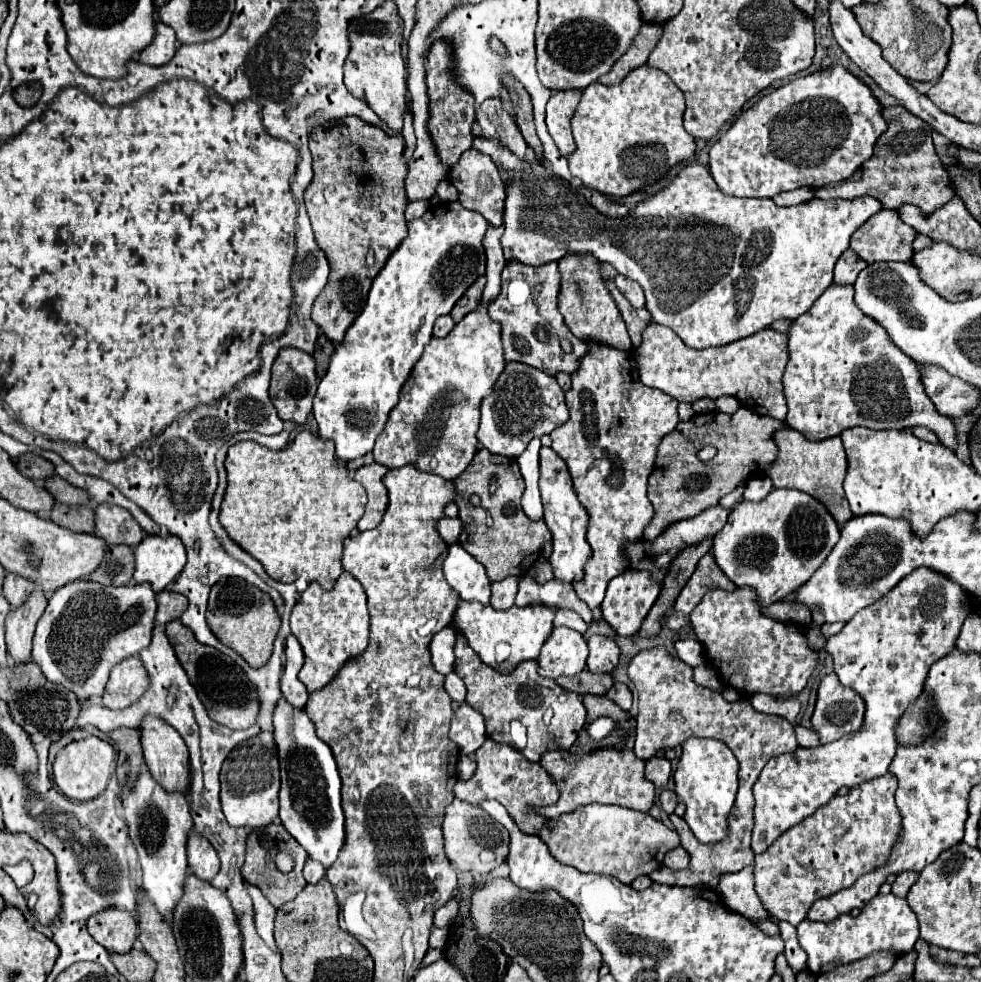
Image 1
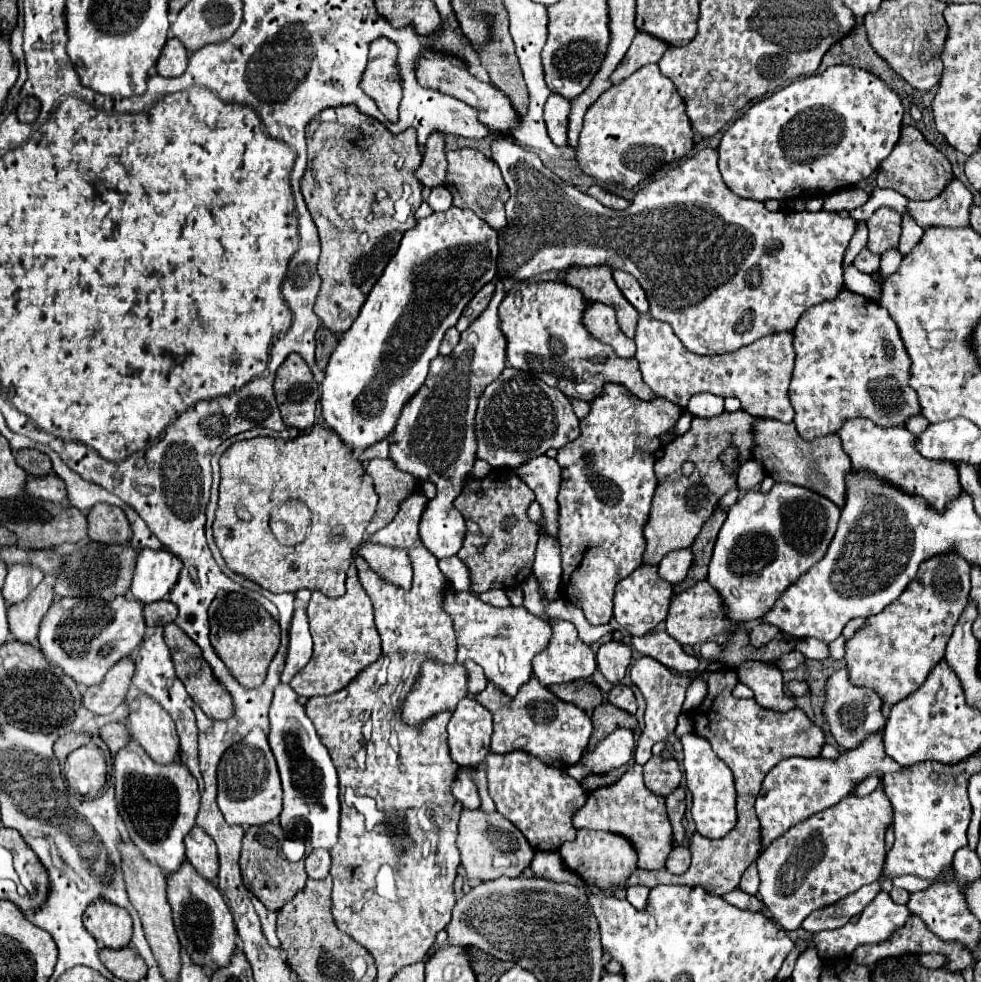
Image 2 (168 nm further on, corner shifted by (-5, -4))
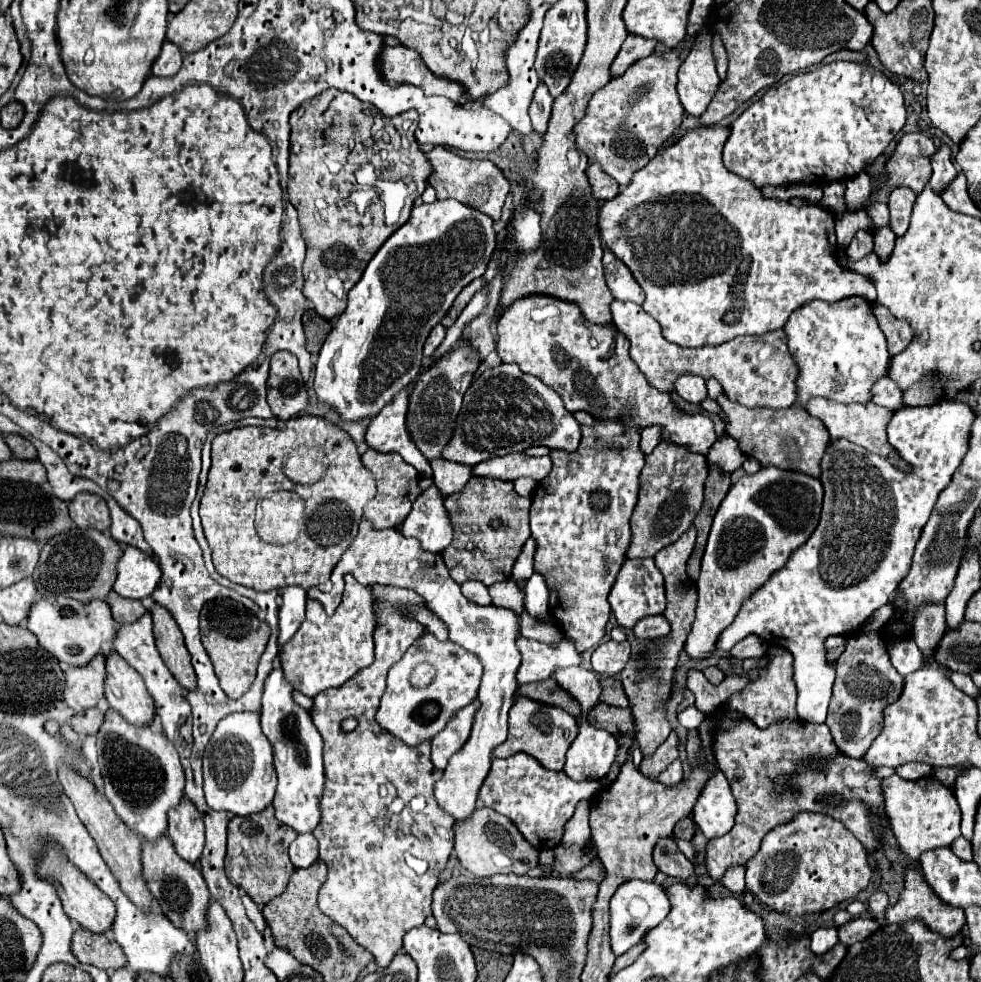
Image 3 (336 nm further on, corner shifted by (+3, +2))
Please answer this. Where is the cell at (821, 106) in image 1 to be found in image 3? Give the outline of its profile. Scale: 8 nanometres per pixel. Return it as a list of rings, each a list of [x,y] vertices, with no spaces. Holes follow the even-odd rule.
[[[835,61],[817,69],[809,69],[791,77],[789,81],[769,87],[765,95],[749,105],[735,123],[731,123],[731,135],[723,149],[725,167],[733,173],[751,179],[757,187],[765,185],[791,185],[791,183],[815,183],[851,179],[863,171],[863,167],[875,161],[893,137],[903,129],[907,119],[903,93],[885,73],[865,63]]]

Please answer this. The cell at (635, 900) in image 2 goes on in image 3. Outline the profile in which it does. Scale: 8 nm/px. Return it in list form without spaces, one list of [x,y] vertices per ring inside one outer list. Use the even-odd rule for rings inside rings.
[[[633,879],[623,883],[611,897],[609,905],[609,941],[615,957],[623,955],[633,945],[637,945],[653,927],[657,927],[669,915],[669,911],[671,911],[669,897],[665,889],[655,881]]]

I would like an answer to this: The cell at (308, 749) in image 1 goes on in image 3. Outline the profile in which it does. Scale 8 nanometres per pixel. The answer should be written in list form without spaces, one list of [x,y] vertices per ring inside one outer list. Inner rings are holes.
[[[273,669],[265,679],[261,727],[269,739],[275,755],[277,769],[277,791],[273,799],[275,817],[293,827],[297,833],[311,833],[319,823],[319,797],[323,791],[323,741],[315,729],[309,711],[293,701],[293,687],[283,677],[283,669]]]

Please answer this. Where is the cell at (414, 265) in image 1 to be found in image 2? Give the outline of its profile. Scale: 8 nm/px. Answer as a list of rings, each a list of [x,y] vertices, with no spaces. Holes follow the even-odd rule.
[[[451,207],[445,213],[433,213],[419,219],[417,225],[403,235],[399,251],[371,289],[359,317],[335,347],[321,383],[321,409],[325,423],[345,445],[353,451],[365,451],[393,431],[403,403],[407,403],[407,399],[411,399],[411,395],[423,385],[429,373],[429,363],[439,355],[445,331],[457,323],[471,297],[493,279],[497,271],[497,255],[497,231],[471,209]]]

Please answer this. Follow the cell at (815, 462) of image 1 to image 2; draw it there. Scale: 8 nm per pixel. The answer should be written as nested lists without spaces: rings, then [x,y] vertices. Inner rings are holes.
[[[757,419],[753,429],[757,443],[753,457],[763,463],[767,475],[771,475],[777,483],[807,487],[833,501],[839,509],[843,509],[847,497],[845,479],[851,473],[851,459],[847,459],[839,435],[827,435],[823,439],[803,441],[793,423],[779,423],[773,419]]]

